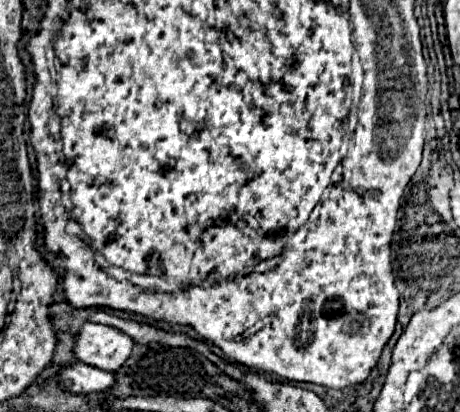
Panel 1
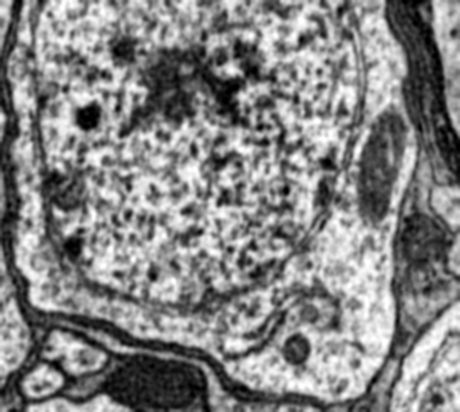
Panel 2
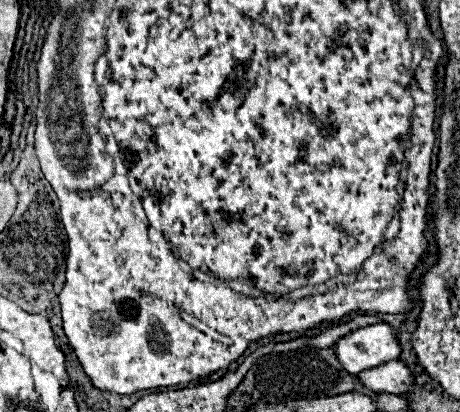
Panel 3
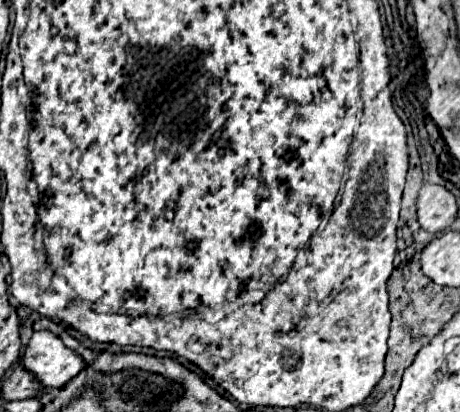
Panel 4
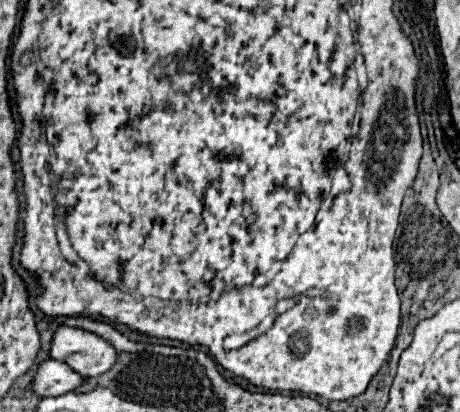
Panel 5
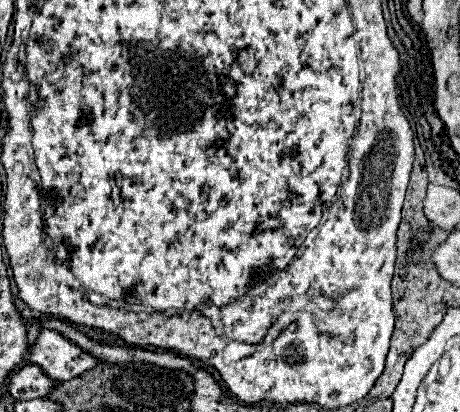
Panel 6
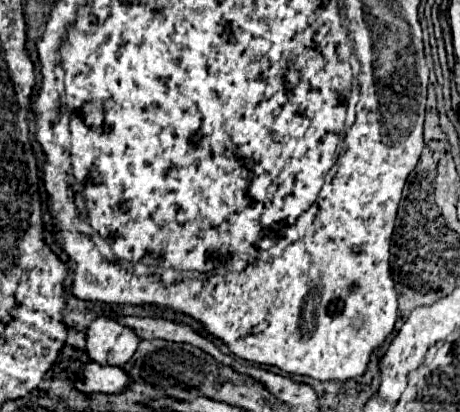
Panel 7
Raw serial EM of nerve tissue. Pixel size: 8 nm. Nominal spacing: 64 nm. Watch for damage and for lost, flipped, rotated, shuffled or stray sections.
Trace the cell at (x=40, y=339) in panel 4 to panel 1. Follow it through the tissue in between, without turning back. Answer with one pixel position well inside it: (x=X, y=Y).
(x=106, y=348)

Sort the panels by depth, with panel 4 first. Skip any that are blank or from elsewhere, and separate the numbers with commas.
4, 6, 2, 5, 3, 1, 7

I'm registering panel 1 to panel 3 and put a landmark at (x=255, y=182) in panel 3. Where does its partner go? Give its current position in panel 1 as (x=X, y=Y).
(x=204, y=182)

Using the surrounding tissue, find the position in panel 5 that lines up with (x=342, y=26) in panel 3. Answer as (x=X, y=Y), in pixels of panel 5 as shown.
(x=117, y=26)

